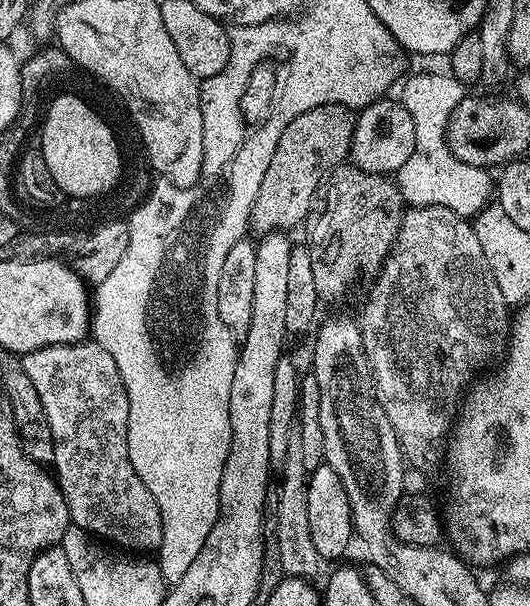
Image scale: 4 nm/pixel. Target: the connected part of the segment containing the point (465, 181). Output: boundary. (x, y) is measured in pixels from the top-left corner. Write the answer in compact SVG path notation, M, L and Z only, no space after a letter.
M448 72L413 73L404 78L399 100L407 109L415 127L415 147L410 159L395 174L397 190L406 206L438 205L455 215L472 219L490 204L495 185L490 170L471 167L450 151L445 138L455 107L467 95L466 86Z

